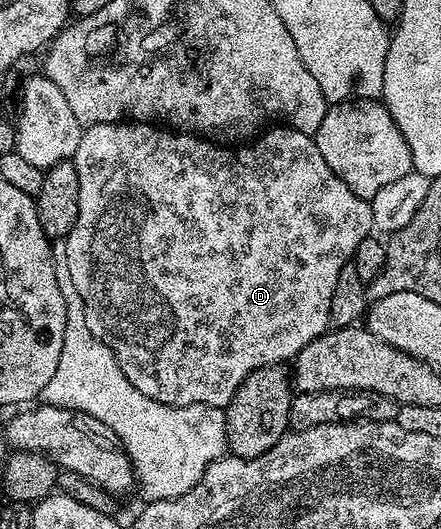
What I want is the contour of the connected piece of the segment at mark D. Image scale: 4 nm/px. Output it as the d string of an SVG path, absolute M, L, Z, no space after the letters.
M116 123L86 126L75 152L79 210L77 223L73 223L65 238L64 245L67 246L61 249L61 253L67 259L73 287L77 287L77 295L81 295L89 331L113 351L125 379L129 379L141 395L149 395L149 399L157 399L157 403L225 407L233 399L237 387L241 387L243 380L253 371L266 365L290 362L310 341L328 332L337 275L341 275L341 267L349 264L353 251L357 251L357 243L372 236L370 200L358 197L345 187L329 163L321 159L321 151L317 151L312 134L290 127L271 127L251 144L224 147L202 136L172 131L155 123Z

